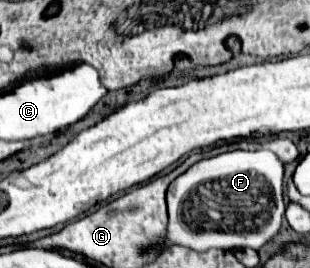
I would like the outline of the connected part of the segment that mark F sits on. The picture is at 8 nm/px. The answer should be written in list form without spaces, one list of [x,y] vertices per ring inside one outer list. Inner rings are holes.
[[[233,150],[207,160],[193,164],[185,174],[175,178],[167,190],[167,208],[169,208],[169,226],[161,246],[161,252],[169,246],[185,246],[197,252],[209,248],[221,250],[241,250],[253,248],[259,250],[267,244],[281,228],[285,204],[283,204],[283,164],[269,150]]]

